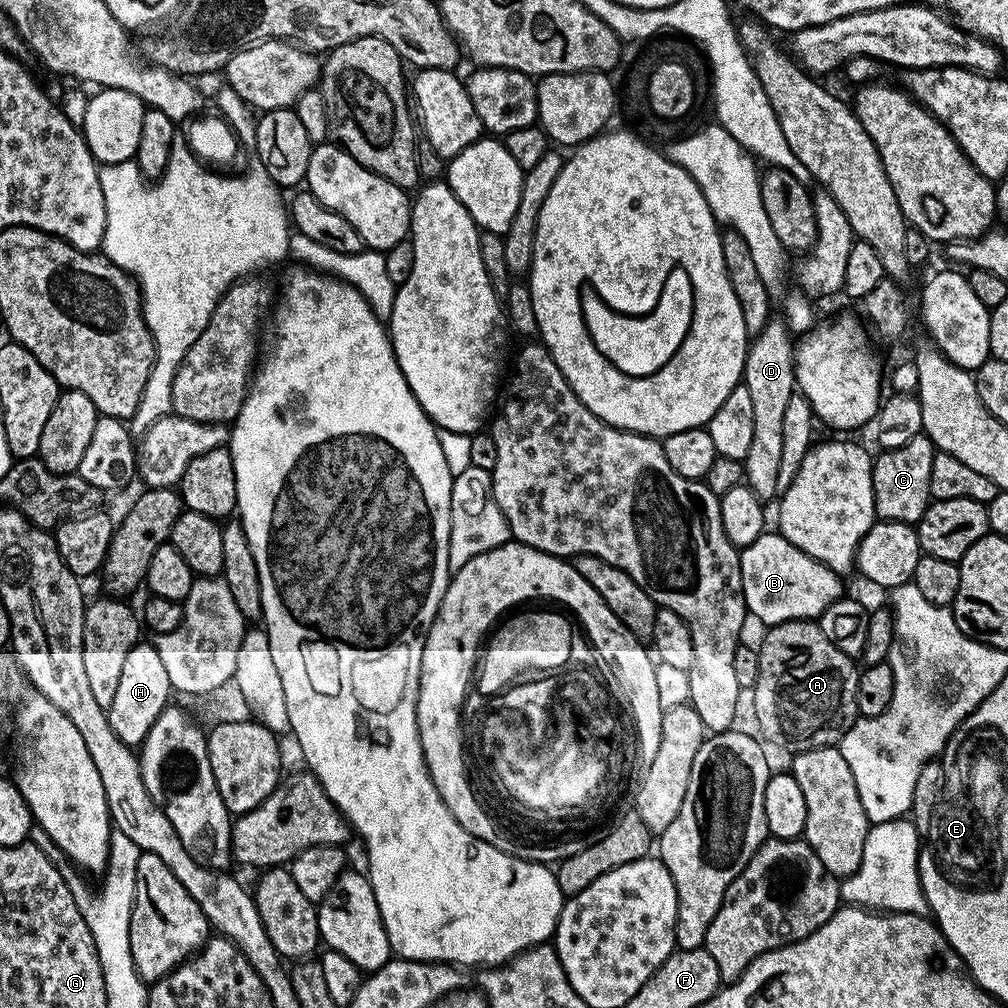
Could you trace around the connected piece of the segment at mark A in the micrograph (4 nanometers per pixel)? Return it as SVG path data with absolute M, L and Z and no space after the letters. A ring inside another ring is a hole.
M810 620L774 624L765 632L768 633L760 644L760 665L756 668L756 689L752 692L759 735L769 745L785 748L788 754L839 745L858 719L857 661L842 654L822 634L819 623Z

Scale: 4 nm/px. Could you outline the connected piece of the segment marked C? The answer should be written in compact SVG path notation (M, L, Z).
M926 435L915 436L906 446L885 448L872 462L872 489L876 503L876 515L881 521L893 520L917 525L928 508L930 497L930 466L938 455L938 449Z

